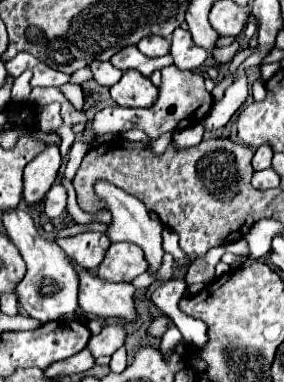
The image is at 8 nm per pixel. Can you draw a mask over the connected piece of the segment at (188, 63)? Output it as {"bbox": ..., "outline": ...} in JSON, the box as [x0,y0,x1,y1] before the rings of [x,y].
{"bbox":[170,27,208,71],"outline":[[[180,27],[172,35],[170,55],[174,57],[174,65],[178,69],[190,69],[190,71],[198,69],[206,61],[206,57],[208,57],[208,53],[202,47],[194,45],[190,33],[180,29]]]}

